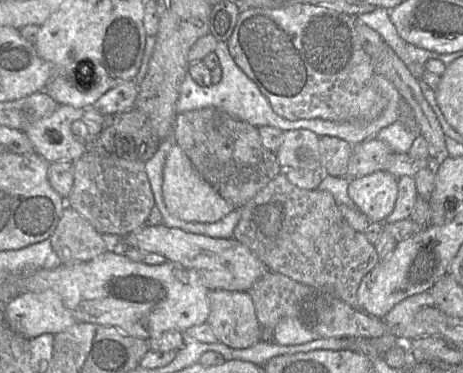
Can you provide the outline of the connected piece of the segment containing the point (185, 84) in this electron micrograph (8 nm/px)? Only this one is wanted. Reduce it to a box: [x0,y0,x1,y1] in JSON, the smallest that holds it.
[176,41,313,131]

